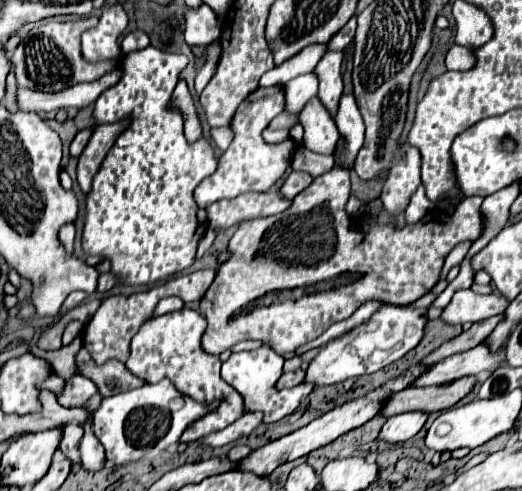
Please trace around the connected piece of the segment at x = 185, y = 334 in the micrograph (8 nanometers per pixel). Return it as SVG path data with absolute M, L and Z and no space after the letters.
M183 308L177 312L169 312L163 316L155 316L153 320L147 320L139 328L139 332L133 336L133 342L131 342L131 356L129 356L127 368L135 376L139 376L151 384L161 382L163 378L169 378L181 394L191 396L201 404L220 402L217 409L207 413L203 418L195 420L183 432L181 442L193 442L215 430L221 430L235 422L245 412L245 402L243 402L241 394L237 394L237 390L233 390L233 386L229 386L219 376L219 368L221 368L219 356L211 356L201 350L201 334L203 334L205 326L207 326L207 320L199 312L195 312L191 308Z

